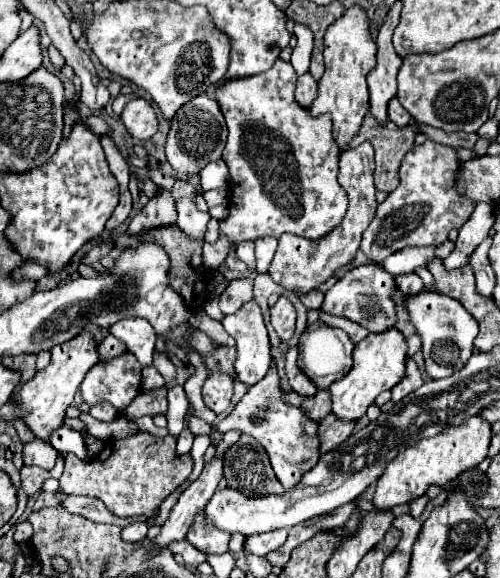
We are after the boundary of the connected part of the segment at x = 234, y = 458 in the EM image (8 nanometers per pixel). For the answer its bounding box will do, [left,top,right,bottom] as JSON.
[224,434,284,498]

